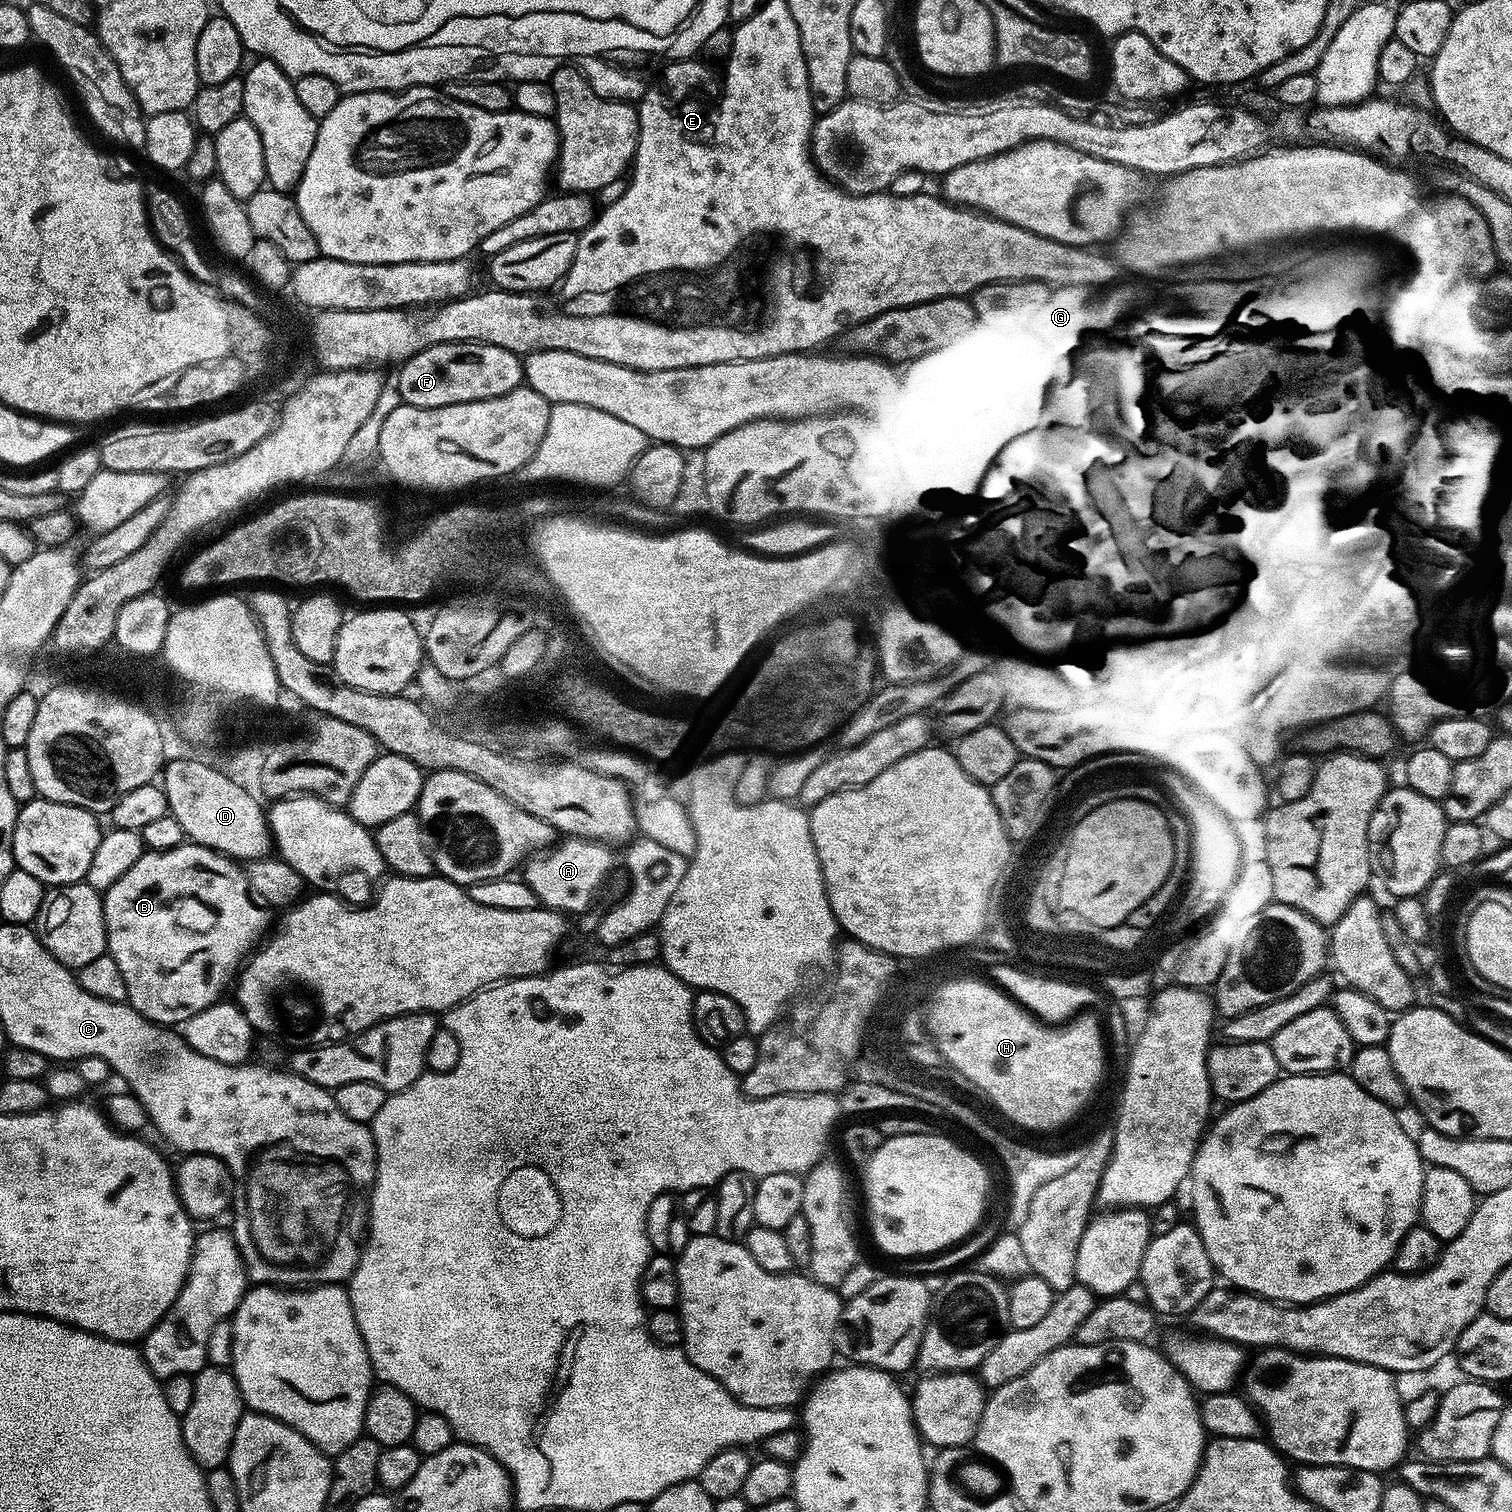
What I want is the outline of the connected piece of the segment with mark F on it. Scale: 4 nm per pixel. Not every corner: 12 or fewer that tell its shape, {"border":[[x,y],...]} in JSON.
{"border":[[450,342],[399,365],[403,403],[441,408],[521,387],[521,357]]}

